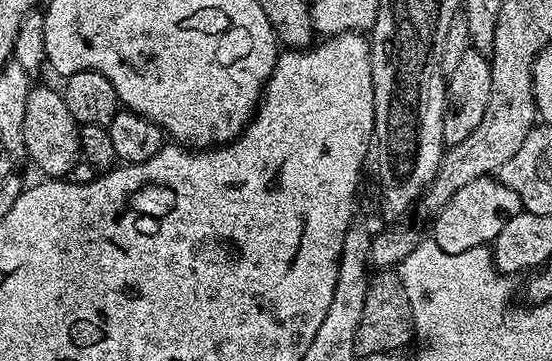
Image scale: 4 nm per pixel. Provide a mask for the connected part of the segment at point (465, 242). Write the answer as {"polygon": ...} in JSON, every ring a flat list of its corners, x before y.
{"polygon":[[484,175,474,181,468,181,444,205,441,211,433,216,434,231,432,237,444,253,464,253,468,249,485,247,493,244,494,238,523,210,522,202,516,192,504,185,501,178]]}

